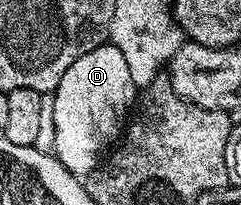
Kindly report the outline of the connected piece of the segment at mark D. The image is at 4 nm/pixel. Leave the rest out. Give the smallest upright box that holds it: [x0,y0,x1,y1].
[50,42,137,178]

